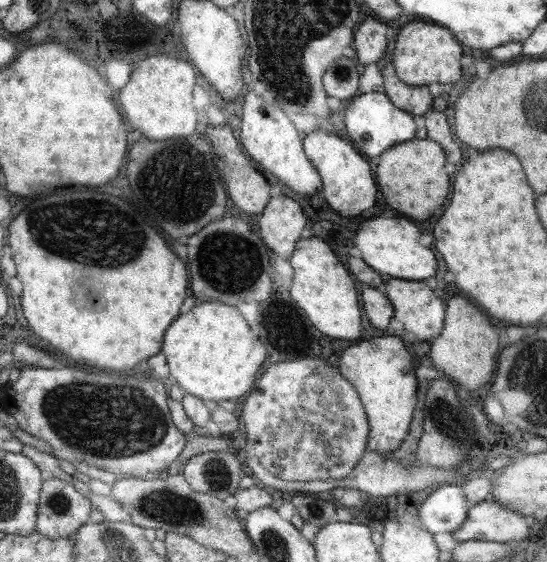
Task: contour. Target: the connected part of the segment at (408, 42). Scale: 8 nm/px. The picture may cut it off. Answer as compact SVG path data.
M413 22L407 24L397 40L397 48L393 52L395 70L399 70L398 77L409 86L425 86L431 82L439 84L457 83L461 78L461 44L453 38L453 34L439 25Z

